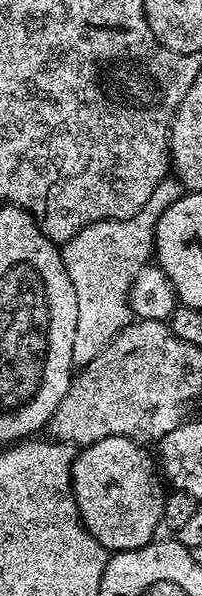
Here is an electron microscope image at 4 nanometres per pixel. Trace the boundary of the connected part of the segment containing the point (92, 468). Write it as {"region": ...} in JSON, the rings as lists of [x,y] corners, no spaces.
{"region":[[[105,437],[83,447],[74,458],[71,466],[71,488],[77,502],[78,514],[85,529],[108,552],[132,551],[144,547],[155,539],[156,528],[163,521],[164,492],[158,489],[158,472],[145,451],[134,439],[126,437]]]}

